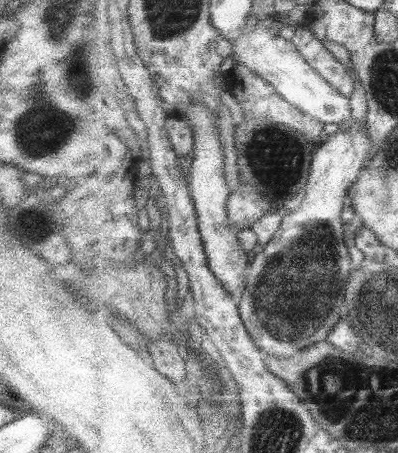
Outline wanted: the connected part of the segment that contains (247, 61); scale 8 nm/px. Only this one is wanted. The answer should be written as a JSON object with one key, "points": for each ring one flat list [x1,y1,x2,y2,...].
{"points":[[248,24,242,30,242,36,234,40,235,54,233,59,236,64,245,69,256,72,273,85,277,92,298,106,309,116,325,124,337,124,344,127,347,123,354,124,354,108,350,98,339,92,326,78,322,77,299,52,293,40,285,40,280,36,280,25]]}

